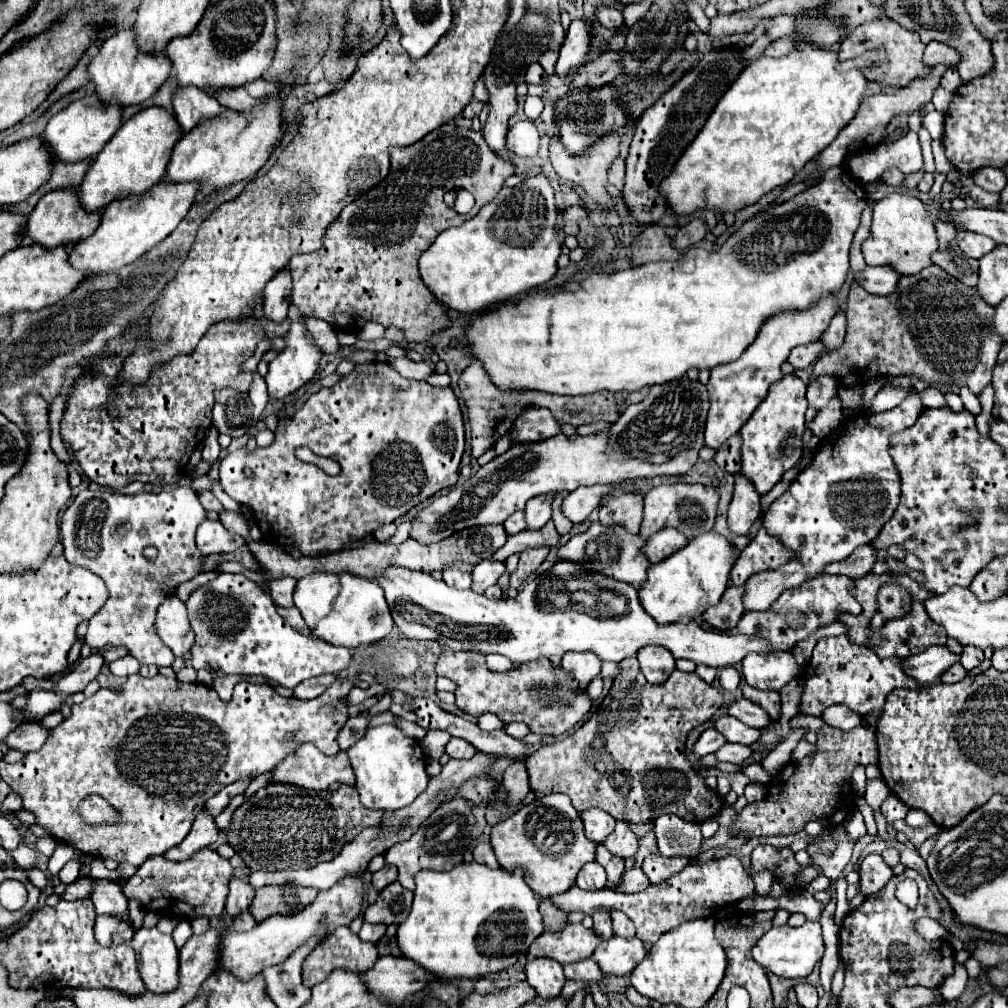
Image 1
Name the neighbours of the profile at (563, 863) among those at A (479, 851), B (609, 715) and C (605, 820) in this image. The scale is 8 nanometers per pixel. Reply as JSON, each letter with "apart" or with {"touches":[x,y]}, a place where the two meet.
{"A":{"touches":[494,853]},"B":{"touches":[566,795]},"C":{"touches":[584,831]}}

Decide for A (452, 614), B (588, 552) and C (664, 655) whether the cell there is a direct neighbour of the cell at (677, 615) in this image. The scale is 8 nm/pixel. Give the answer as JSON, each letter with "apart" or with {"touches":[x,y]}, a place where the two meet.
{"A":{"touches":[655,619]},"B":{"touches":[646,577]},"C":"apart"}

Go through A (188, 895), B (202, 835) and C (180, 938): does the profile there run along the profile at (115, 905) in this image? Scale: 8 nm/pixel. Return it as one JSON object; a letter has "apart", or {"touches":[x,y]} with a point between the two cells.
{"A":{"touches":[123,893]},"B":"apart","C":"apart"}

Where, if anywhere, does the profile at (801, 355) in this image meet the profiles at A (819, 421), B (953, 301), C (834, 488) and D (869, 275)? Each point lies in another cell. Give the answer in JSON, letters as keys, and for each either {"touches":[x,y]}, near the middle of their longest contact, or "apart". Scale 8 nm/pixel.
{"A":"apart","B":{"touches":[820,356]},"C":"apart","D":"apart"}

